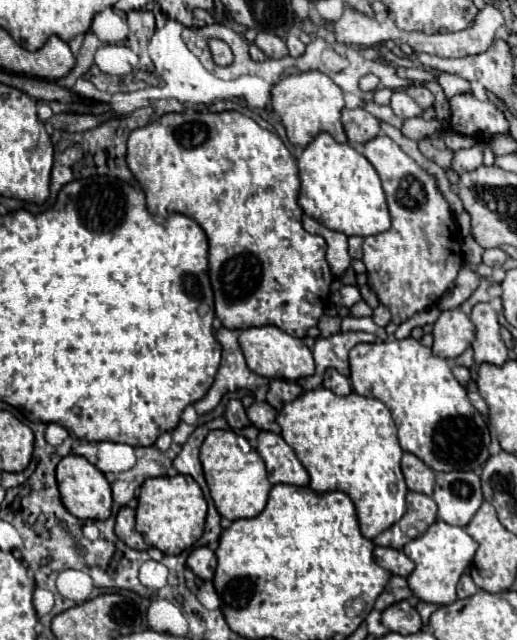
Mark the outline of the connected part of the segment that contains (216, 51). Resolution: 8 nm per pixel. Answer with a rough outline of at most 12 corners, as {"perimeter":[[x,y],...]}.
{"perimeter":[[210,39],[208,47],[216,65],[226,67],[234,55],[222,39]]}

